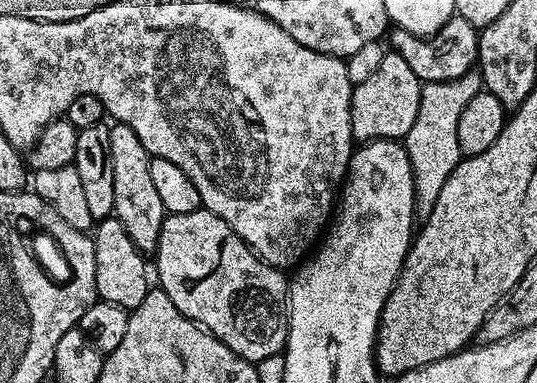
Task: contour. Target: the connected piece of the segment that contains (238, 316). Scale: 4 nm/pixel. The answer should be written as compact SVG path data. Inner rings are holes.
M204 207L190 213L171 213L161 224L157 260L156 284L197 324L213 333L235 355L258 363L269 356L280 354L289 337L289 307L287 294L289 281L280 268L267 264L249 245L219 216Z

